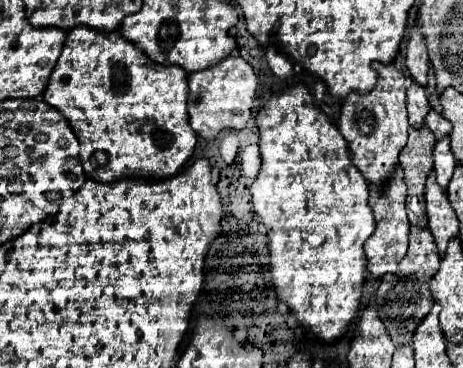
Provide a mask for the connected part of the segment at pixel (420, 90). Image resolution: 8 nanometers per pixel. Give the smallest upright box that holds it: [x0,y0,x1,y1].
[407,82,431,130]

